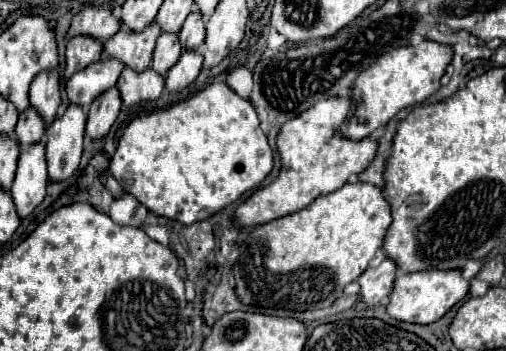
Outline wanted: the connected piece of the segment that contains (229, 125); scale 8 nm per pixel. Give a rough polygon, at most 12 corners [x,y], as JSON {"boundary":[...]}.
{"boundary":[[225,82],[119,136],[109,172],[193,224],[259,186],[273,152]]}

